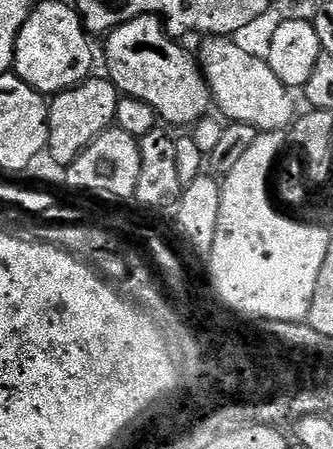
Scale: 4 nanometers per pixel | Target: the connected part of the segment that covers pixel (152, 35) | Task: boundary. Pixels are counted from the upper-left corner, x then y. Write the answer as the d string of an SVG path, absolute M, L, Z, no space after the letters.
M146 16L125 22L122 26L116 26L114 30L110 30L104 42L105 66L109 69L107 71L109 81L117 85L118 91L124 97L143 100L143 104L149 104L162 123L170 122L170 124L165 123L170 127L189 128L210 113L211 95L209 85L205 83L204 74L201 73L198 63L194 59L193 62L189 59L188 52L180 50L177 47L180 45L165 33L165 27L160 18Z

